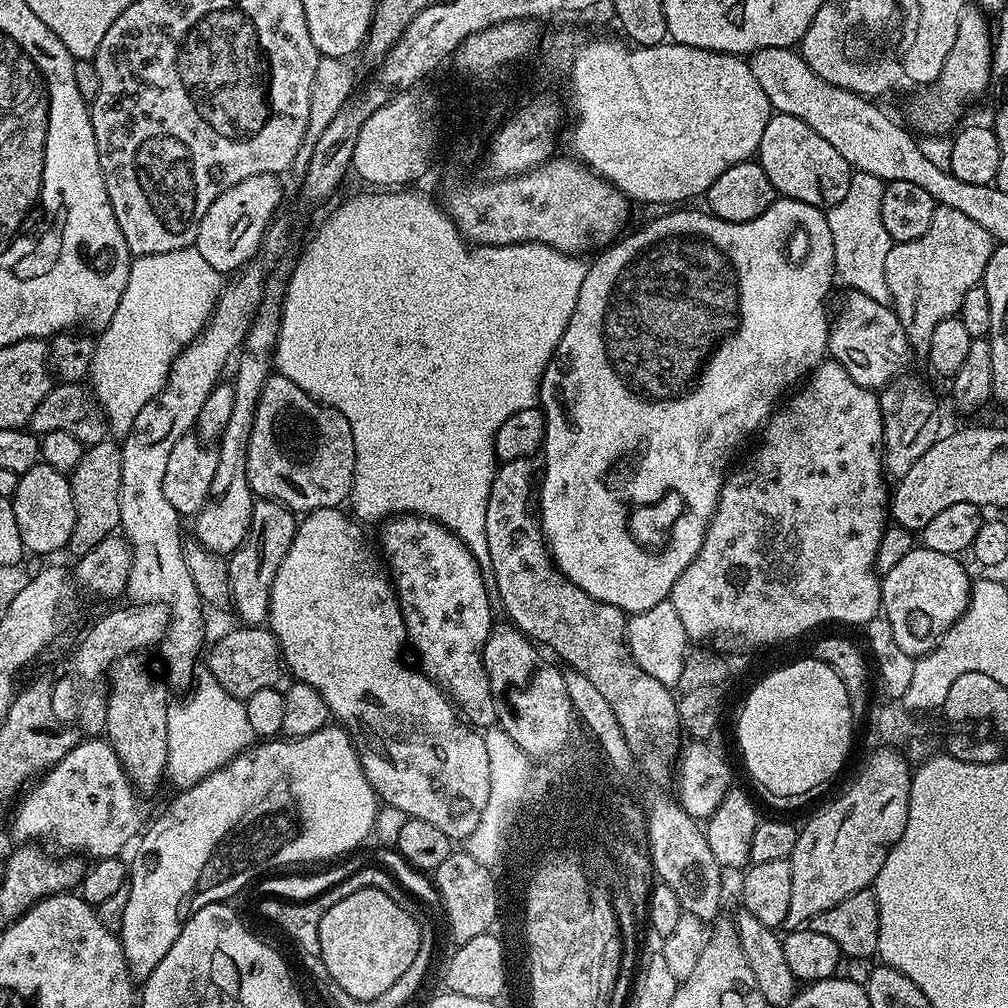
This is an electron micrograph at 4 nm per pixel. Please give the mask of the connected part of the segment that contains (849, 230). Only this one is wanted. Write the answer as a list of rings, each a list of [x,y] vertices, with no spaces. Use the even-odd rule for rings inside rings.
[[[853,171],[850,190],[846,198],[827,209],[830,238],[832,239],[832,262],[834,272],[849,285],[851,291],[866,294],[874,302],[888,304],[891,301],[890,286],[886,286],[886,254],[890,254],[893,240],[882,226],[882,194],[885,181],[874,174]]]

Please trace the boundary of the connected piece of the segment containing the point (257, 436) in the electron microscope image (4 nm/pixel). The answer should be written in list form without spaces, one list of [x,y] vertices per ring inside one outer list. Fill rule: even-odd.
[[[279,374],[269,376],[266,386],[262,386],[262,398],[258,398],[258,406],[254,410],[254,428],[250,430],[248,449],[246,450],[246,478],[252,487],[253,497],[277,500],[297,514],[307,514],[319,508],[340,508],[343,505],[343,500],[345,503],[352,494],[355,461],[354,434],[350,434],[350,422],[346,422],[346,418],[342,414],[338,414],[332,408],[327,408],[325,404],[319,404],[317,400],[310,398],[310,394],[298,390],[298,386],[294,386],[294,382],[290,382],[290,378]]]

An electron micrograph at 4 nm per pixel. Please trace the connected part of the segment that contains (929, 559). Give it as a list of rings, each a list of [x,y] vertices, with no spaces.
[[[915,546],[898,566],[882,576],[882,616],[890,622],[890,630],[906,654],[919,658],[932,651],[967,610],[974,580],[960,562],[955,556]]]

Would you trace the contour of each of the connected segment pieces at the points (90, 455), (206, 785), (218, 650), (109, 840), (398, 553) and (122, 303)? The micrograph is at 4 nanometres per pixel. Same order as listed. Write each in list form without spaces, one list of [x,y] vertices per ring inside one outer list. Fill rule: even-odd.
[[[105,438],[96,444],[89,444],[82,454],[82,462],[70,473],[72,493],[74,494],[74,534],[70,534],[70,542],[67,551],[73,552],[73,557],[85,556],[102,538],[113,535],[120,527],[120,511],[118,510],[118,498],[122,486],[122,454],[120,444],[115,439]]]
[[[326,726],[322,730],[314,730],[314,734],[306,734],[305,736],[264,738],[253,743],[243,752],[239,752],[224,767],[204,776],[202,782],[198,782],[192,788],[177,791],[175,793],[177,796],[165,806],[164,813],[149,828],[147,825],[143,829],[142,835],[135,845],[135,848],[137,847],[136,857],[130,860],[130,898],[126,901],[126,912],[122,917],[122,926],[118,933],[124,957],[128,963],[128,972],[132,975],[133,981],[142,982],[150,974],[154,974],[154,966],[158,966],[158,962],[162,962],[162,958],[166,958],[170,946],[174,946],[174,942],[178,942],[178,934],[184,923],[198,910],[202,910],[202,906],[231,901],[233,899],[231,896],[235,892],[242,891],[252,879],[255,881],[257,878],[271,873],[273,871],[271,868],[284,870],[288,868],[287,864],[308,864],[311,860],[332,862],[337,858],[347,857],[361,847],[360,843],[368,835],[373,835],[374,829],[377,827],[377,816],[382,807],[381,801],[366,778],[364,767],[360,764],[360,753],[356,750],[353,737],[348,735],[348,729],[343,726],[332,727]]]
[[[236,626],[233,632],[226,633],[211,648],[212,645],[206,652],[206,660],[208,656],[207,675],[216,680],[218,686],[222,686],[222,690],[226,690],[231,696],[238,697],[239,700],[247,700],[250,694],[254,694],[254,690],[266,690],[267,688],[283,689],[289,683],[290,676],[286,671],[284,658],[280,654],[280,644],[271,628],[267,626]]]
[[[84,738],[15,801],[17,804],[16,813],[12,816],[12,836],[20,840],[16,842],[45,840],[49,849],[61,848],[64,851],[61,853],[75,854],[80,858],[120,856],[123,848],[128,843],[131,845],[141,831],[139,799],[141,797],[129,782],[122,762],[118,762],[118,754],[114,754],[107,739]]]
[[[397,514],[388,517],[379,528],[382,559],[392,578],[392,589],[400,603],[408,644],[411,651],[412,648],[416,651],[415,663],[419,671],[444,691],[444,695],[452,701],[459,715],[471,727],[477,730],[493,727],[497,723],[495,700],[483,664],[483,650],[494,629],[492,604],[488,601],[490,588],[486,583],[485,573],[481,572],[467,546],[446,526],[428,516]]]
[[[195,246],[182,250],[170,250],[166,254],[146,254],[137,256],[130,266],[130,278],[126,278],[126,290],[122,290],[122,298],[118,298],[118,310],[114,310],[114,318],[95,337],[94,358],[88,370],[87,383],[109,429],[123,438],[134,426],[134,418],[138,418],[138,410],[164,389],[170,366],[174,358],[204,328],[216,300],[226,283],[225,277],[213,272],[210,262],[198,254]]]

